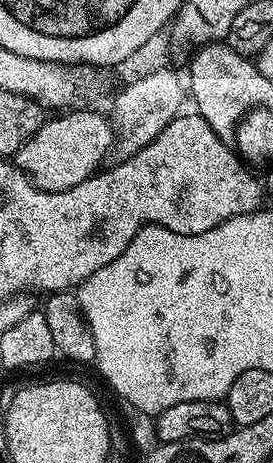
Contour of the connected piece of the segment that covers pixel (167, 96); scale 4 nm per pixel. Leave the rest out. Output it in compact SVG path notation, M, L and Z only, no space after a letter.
M161 67L158 71L149 71L129 83L113 99L111 122L115 132L115 151L118 156L132 157L139 149L151 145L170 121L182 114L181 107L187 103L187 87L173 71Z

